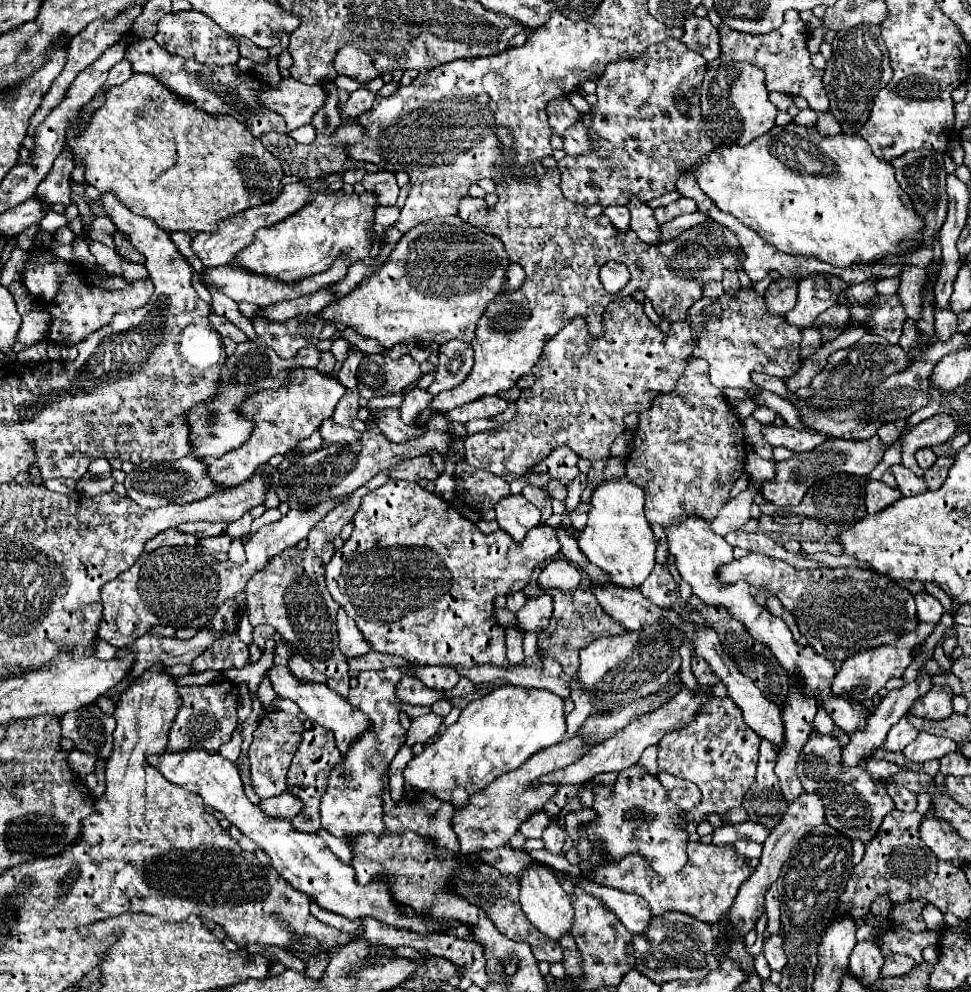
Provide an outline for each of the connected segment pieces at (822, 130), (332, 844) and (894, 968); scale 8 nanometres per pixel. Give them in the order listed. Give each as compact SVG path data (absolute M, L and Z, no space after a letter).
M831 112L819 114L819 120L817 120L815 128L817 128L817 132L821 136L837 136L837 134L841 134L841 126L835 120L835 116L831 116Z
M320 828L317 831L317 835L320 836L327 847L344 863L347 865L351 864L351 858L353 853L351 852L350 846L343 840L332 836L327 830Z
M885 956L885 964L881 970L881 976L905 976L911 968L915 966L915 962L911 960L911 956Z

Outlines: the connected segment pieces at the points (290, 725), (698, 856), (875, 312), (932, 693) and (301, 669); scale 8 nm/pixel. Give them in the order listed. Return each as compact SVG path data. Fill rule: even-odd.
M281 710L267 712L253 734L253 742L249 746L249 762L251 762L251 780L253 788L261 798L279 796L279 792L287 790L287 768L297 752L299 736L301 736L301 720L297 716L291 716Z
M689 842L687 854L689 854L687 866L673 876L661 878L647 864L647 860L643 860L639 854L631 854L621 862L603 862L597 870L591 872L591 878L601 886L639 894L641 898L647 900L655 916L663 916L665 912L675 910L675 912L689 914L699 922L715 926L719 918L727 912L727 908L731 908L739 886L751 876L751 868L745 864L745 858L741 858L735 852L733 846Z
M875 294L865 302L871 308L871 316L865 322L851 322L849 326L865 326L871 334L883 336L889 344L899 344L899 336L907 314L897 294Z
M931 686L925 696L913 702L911 714L925 720L945 720L953 714L953 696L949 686Z
M293 656L289 660L289 670L301 682L321 682L321 684L327 682L327 678L321 672L317 672L307 660L303 660L303 656Z

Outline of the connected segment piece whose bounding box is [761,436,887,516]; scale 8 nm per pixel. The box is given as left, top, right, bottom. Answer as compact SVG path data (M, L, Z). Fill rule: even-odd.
M873 436L871 440L827 440L819 448L803 454L795 454L789 460L781 460L775 464L775 478L773 480L763 480L761 492L765 502L761 504L761 514L775 514L781 506L789 506L795 502L801 502L805 492L823 476L829 474L853 474L853 476L867 476L883 458L887 450L887 444L879 440L879 436Z

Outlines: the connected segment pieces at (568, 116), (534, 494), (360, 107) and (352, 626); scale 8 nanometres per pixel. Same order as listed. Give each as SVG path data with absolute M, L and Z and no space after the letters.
M555 98L547 102L547 116L553 134L561 136L569 124L579 120L579 112L569 104L567 98Z
M525 486L523 488L523 496L533 502L539 510L541 510L541 524L545 524L545 520L551 518L551 498L543 488L535 488L535 486Z
M359 88L355 92L349 94L349 100L345 104L341 104L341 120L353 120L357 118L361 112L371 110L375 100L375 92L367 90L367 88Z
M339 610L337 616L337 630L339 630L339 648L347 658L359 658L371 652L371 644L363 638L357 624L345 614L345 610Z

